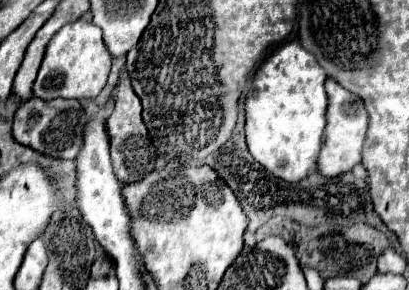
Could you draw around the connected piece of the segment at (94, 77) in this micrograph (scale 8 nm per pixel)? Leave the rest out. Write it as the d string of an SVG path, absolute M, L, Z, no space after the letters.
M86 19L68 23L52 37L52 41L46 47L42 67L34 81L34 95L46 101L56 97L94 99L106 85L110 63L112 63L112 57L102 41L102 31L94 23Z

